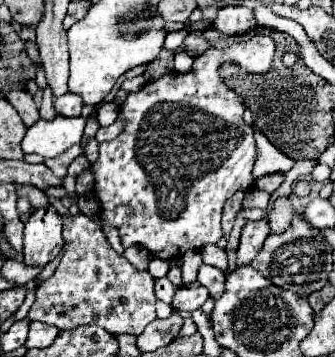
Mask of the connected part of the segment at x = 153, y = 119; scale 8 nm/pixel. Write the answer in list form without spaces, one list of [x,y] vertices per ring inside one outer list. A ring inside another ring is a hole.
[[[253,35],[249,41],[241,41],[235,45],[229,45],[225,49],[207,49],[203,55],[195,57],[191,71],[187,73],[167,73],[151,83],[147,83],[143,89],[139,89],[137,93],[129,93],[125,103],[119,107],[119,119],[125,123],[125,129],[107,143],[99,143],[99,159],[95,163],[91,163],[91,173],[95,177],[93,183],[93,197],[99,201],[99,217],[103,223],[115,225],[119,229],[119,237],[123,247],[143,247],[147,249],[151,255],[163,259],[163,261],[171,261],[171,259],[179,259],[183,257],[183,253],[191,251],[191,249],[201,249],[207,243],[217,243],[221,239],[221,211],[225,201],[237,191],[237,189],[249,189],[253,185],[253,163],[257,157],[257,149],[255,149],[255,139],[253,139],[253,127],[245,125],[243,115],[237,113],[237,93],[233,93],[227,85],[223,85],[221,77],[219,77],[219,67],[225,61],[237,63],[241,69],[245,69],[247,73],[253,75],[263,75],[271,69],[273,63],[273,53],[275,53],[275,43],[271,37],[267,35]]]

